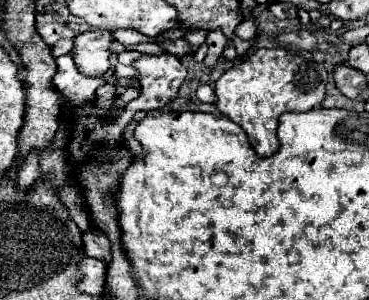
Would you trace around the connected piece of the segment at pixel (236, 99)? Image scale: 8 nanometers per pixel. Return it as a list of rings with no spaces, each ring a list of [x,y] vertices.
[[[278,46],[278,48],[260,48],[254,54],[246,56],[240,64],[228,68],[214,84],[216,88],[216,108],[230,120],[234,120],[238,126],[242,126],[242,130],[248,134],[250,146],[254,148],[254,152],[262,158],[272,156],[278,148],[278,136],[276,136],[276,128],[278,128],[278,118],[284,112],[308,112],[312,108],[318,108],[322,104],[322,98],[326,96],[326,82],[328,82],[328,74],[324,70],[322,64],[314,62],[312,56],[306,54],[292,54],[286,48]]]

